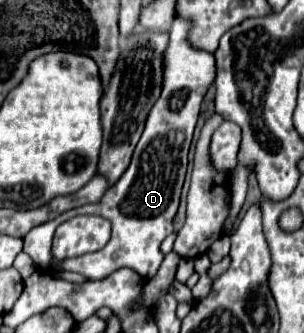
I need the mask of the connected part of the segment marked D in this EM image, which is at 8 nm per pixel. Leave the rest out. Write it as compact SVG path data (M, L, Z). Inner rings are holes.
M183 17L173 19L169 47L165 51L163 91L147 117L145 131L121 179L109 188L99 203L81 205L63 215L57 215L55 219L41 223L39 227L33 227L23 237L23 251L31 255L37 269L49 269L55 257L57 261L67 259L61 263L61 269L75 271L85 277L103 279L105 273L111 273L119 267L131 267L141 277L155 277L163 261L163 253L159 245L167 235L174 232L173 219L179 207L179 195L181 195L181 187L183 187L183 179L187 171L187 153L189 153L193 129L199 117L199 107L209 85L215 81L215 75L217 75L215 57L203 49L195 49L187 41L189 29L191 29L189 19L183 19ZM52 240L53 255L51 253ZM77 255L83 255L83 257L77 257ZM69 257L75 257L75 259L69 259Z

